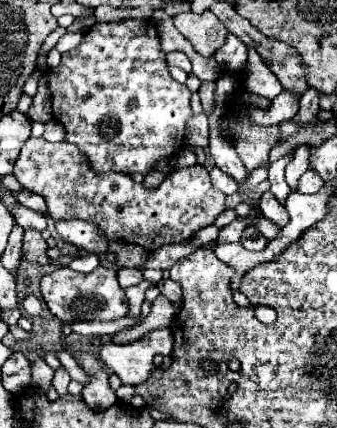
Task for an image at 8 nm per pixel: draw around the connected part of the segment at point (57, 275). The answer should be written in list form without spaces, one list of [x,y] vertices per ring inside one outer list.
[[[67,266],[55,268],[51,274],[41,278],[41,294],[51,310],[63,322],[75,320],[115,320],[129,314],[129,302],[125,290],[117,282],[117,272],[105,266],[99,266],[91,274],[75,272]]]

